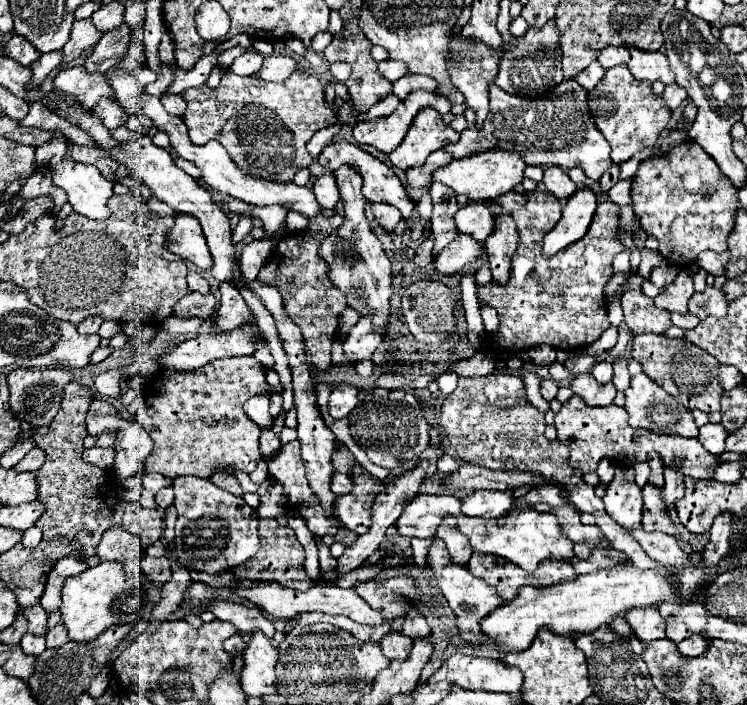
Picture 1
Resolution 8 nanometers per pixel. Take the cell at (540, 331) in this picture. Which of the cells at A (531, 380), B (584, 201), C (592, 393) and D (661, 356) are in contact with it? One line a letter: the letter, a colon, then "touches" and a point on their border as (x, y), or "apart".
A: apart
B: touches (555, 226)
C: apart
D: apart

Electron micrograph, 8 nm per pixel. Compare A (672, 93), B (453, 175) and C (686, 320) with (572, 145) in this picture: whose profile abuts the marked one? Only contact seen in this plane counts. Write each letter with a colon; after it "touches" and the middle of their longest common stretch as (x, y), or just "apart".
A: apart
B: touches (496, 147)
C: apart

